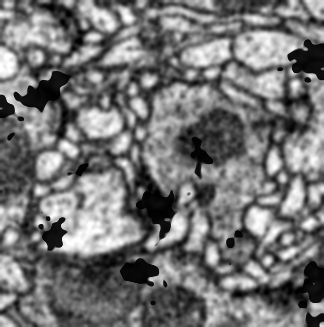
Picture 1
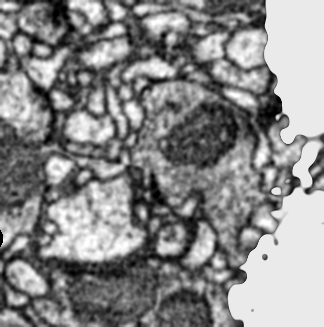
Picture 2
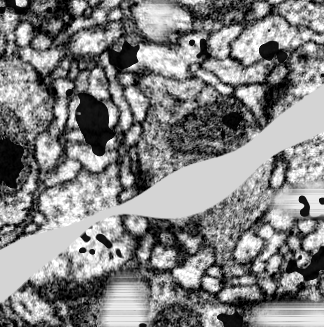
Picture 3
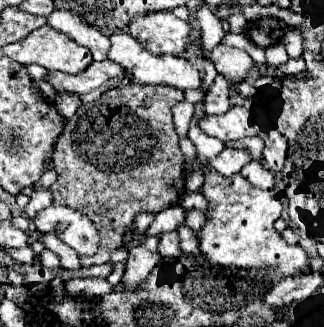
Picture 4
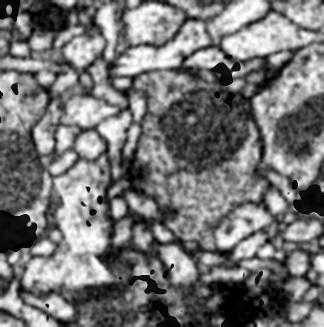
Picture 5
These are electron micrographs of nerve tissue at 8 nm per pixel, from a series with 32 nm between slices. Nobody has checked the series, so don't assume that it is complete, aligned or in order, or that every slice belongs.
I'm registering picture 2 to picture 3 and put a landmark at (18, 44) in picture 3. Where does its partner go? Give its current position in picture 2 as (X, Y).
(14, 50)

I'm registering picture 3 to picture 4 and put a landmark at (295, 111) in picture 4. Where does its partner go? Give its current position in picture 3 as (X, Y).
(24, 103)

